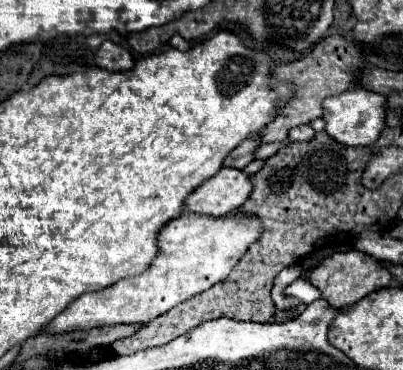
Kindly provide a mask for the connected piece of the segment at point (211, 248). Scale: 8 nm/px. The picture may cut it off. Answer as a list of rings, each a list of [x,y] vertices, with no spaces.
[[[182,212],[182,216],[166,222],[166,226],[158,232],[158,256],[142,274],[118,280],[104,290],[82,294],[54,320],[50,320],[44,326],[44,332],[64,334],[70,330],[116,324],[146,324],[176,304],[186,302],[192,296],[212,288],[216,282],[226,280],[230,270],[238,264],[240,256],[260,236],[260,232],[260,220],[250,214],[238,214],[236,218],[214,218]]]

